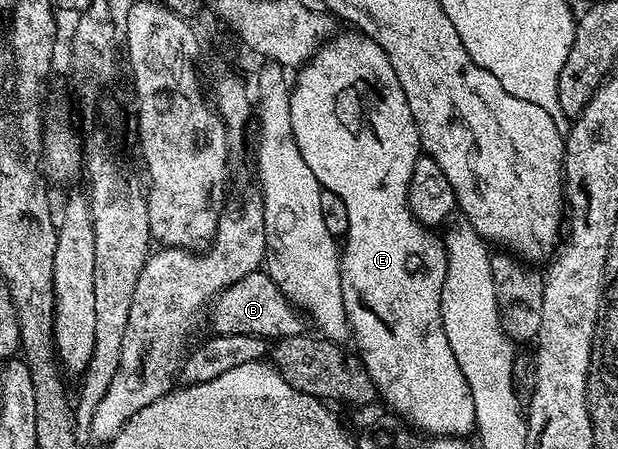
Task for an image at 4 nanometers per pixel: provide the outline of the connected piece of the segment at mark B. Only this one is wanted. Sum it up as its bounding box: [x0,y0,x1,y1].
[212,271,306,339]

